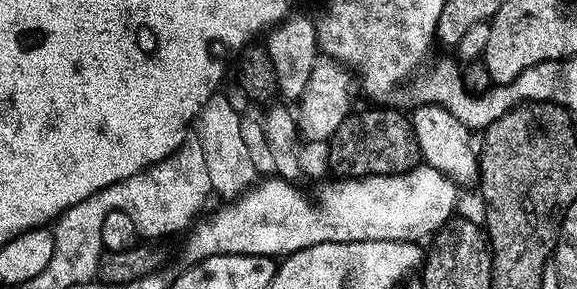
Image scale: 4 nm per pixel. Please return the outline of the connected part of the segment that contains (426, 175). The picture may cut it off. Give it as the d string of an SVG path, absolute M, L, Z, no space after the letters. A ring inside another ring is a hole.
M421 166L404 176L366 176L362 180L341 179L340 184L328 184L320 192L320 205L312 208L312 204L299 192L295 183L288 183L281 178L273 178L257 183L254 188L245 192L240 199L229 203L221 212L216 212L212 220L197 223L187 237L188 245L184 252L188 255L189 265L201 264L215 256L221 258L237 258L248 256L260 244L264 231L268 228L268 252L272 256L287 258L295 252L301 252L323 244L353 244L354 242L424 242L424 239L435 237L437 233L448 227L457 215L456 203L461 193L457 185L438 170Z

